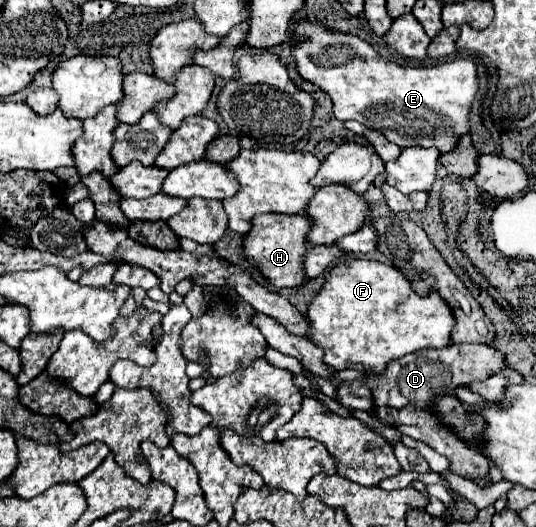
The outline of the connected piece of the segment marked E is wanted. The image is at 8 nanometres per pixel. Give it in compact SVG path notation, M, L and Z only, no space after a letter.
M299 20L293 26L295 34L301 38L301 56L295 56L299 74L321 86L331 100L333 100L333 112L337 120L357 120L369 128L375 128L387 136L389 142L409 148L409 146L421 146L431 148L435 146L439 152L451 152L457 148L459 138L463 134L471 132L469 126L469 114L473 108L473 100L479 92L479 74L477 64L471 60L453 60L443 62L437 66L419 66L419 68L405 68L391 60L385 60L377 50L373 50L371 44L357 36L329 32L323 26L309 24L307 20Z

